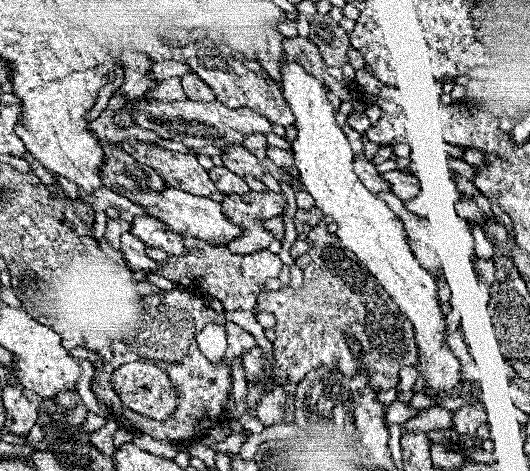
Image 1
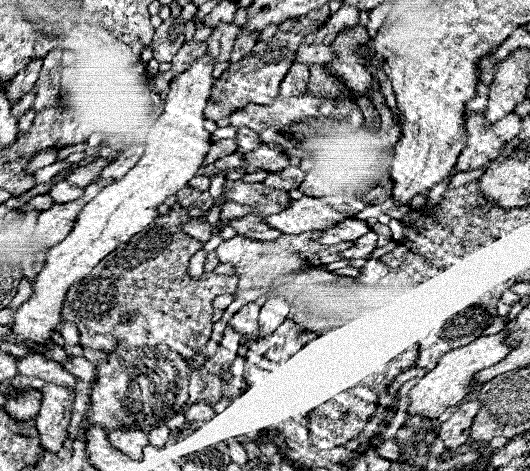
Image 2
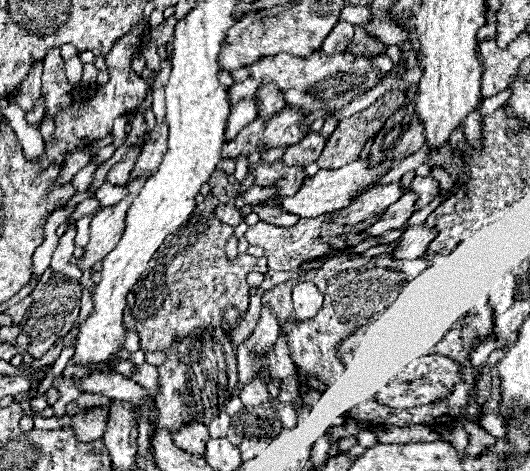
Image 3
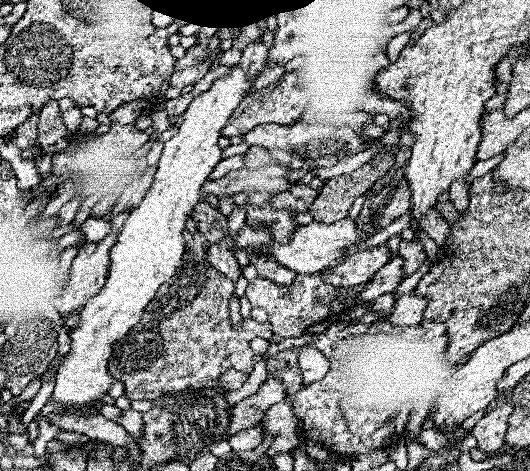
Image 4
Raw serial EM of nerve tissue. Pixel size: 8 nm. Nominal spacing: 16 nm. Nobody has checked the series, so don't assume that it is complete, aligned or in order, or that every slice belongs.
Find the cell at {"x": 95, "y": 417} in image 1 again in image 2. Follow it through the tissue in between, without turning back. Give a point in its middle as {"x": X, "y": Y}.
{"x": 388, "y": 448}

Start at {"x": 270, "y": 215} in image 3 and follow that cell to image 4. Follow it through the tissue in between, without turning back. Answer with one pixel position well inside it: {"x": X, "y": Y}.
{"x": 269, "y": 270}

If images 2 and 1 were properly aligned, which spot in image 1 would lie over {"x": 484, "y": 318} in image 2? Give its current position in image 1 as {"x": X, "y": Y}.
{"x": 24, "y": 288}

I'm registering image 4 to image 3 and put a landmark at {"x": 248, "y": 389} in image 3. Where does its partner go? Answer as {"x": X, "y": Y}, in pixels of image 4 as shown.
{"x": 240, "y": 436}

